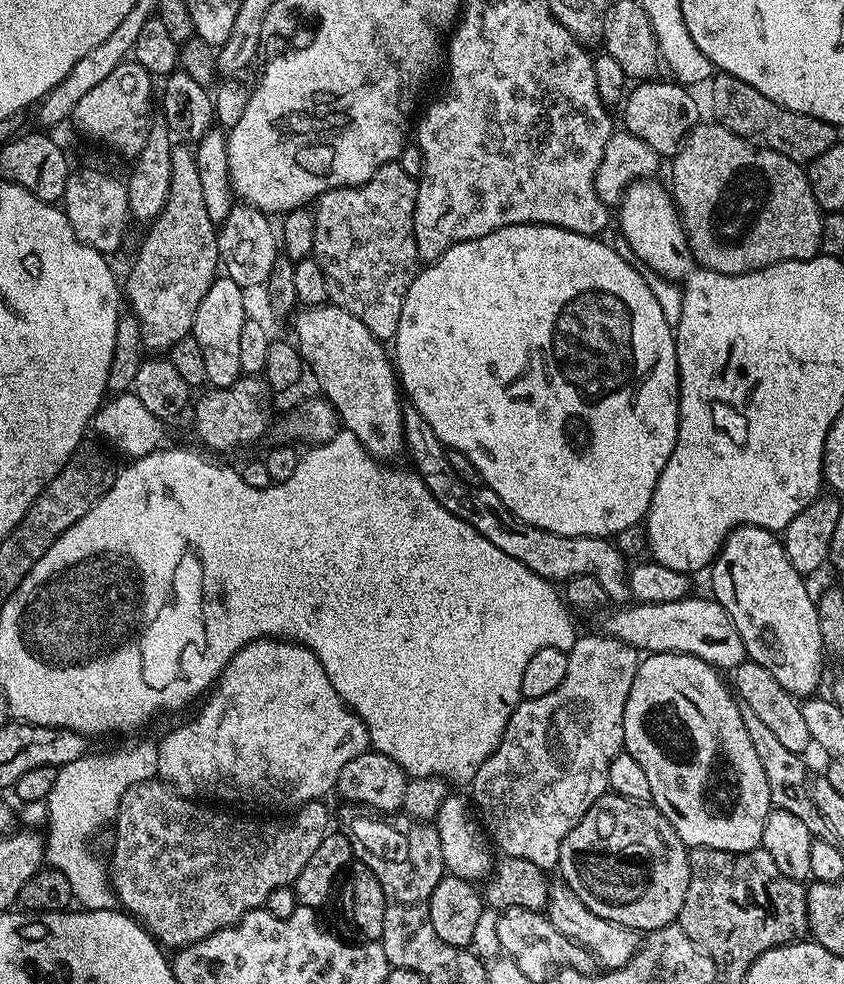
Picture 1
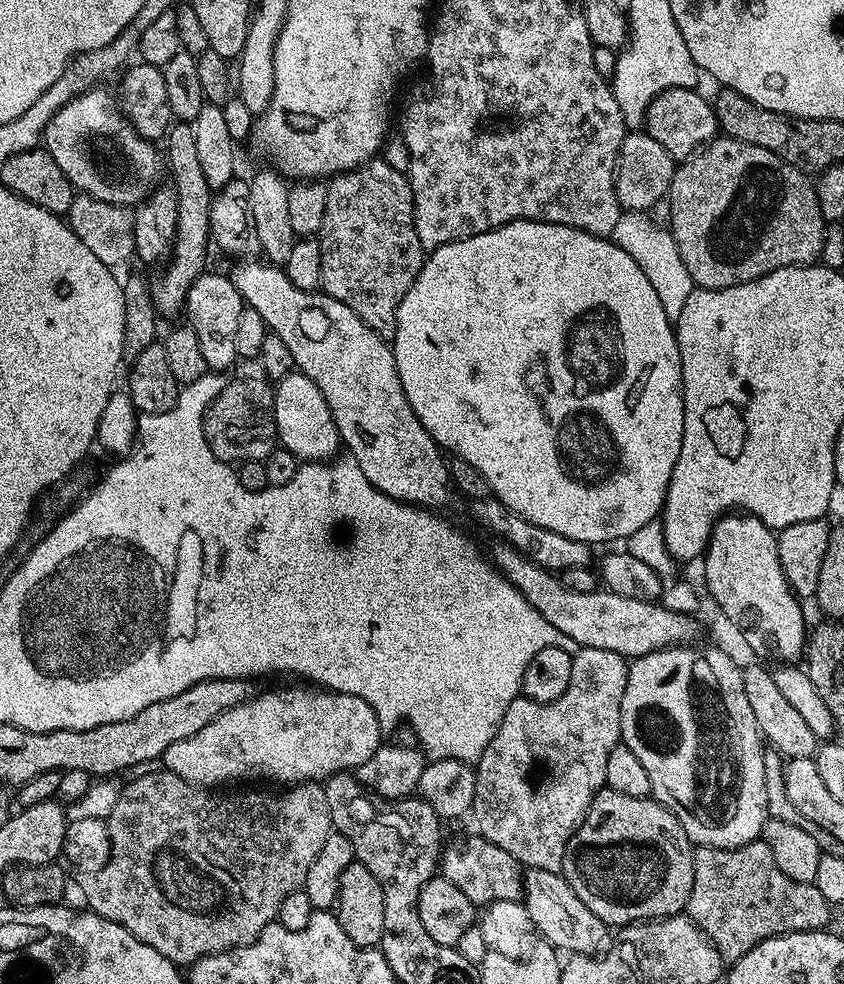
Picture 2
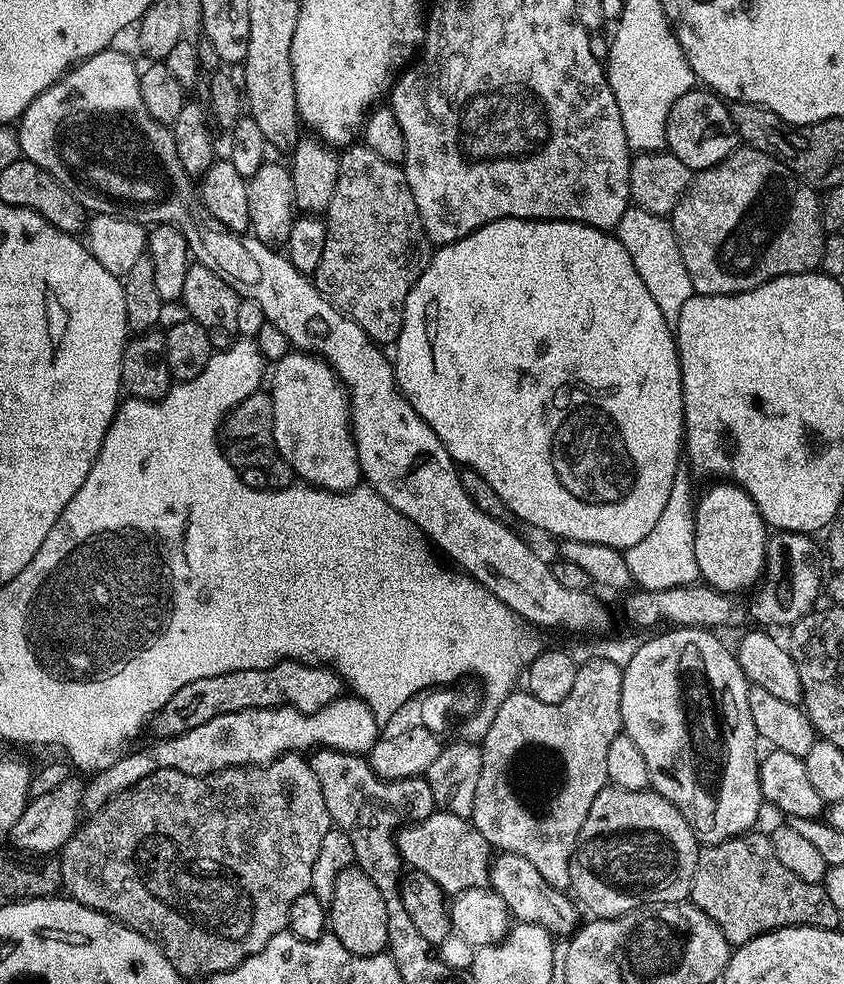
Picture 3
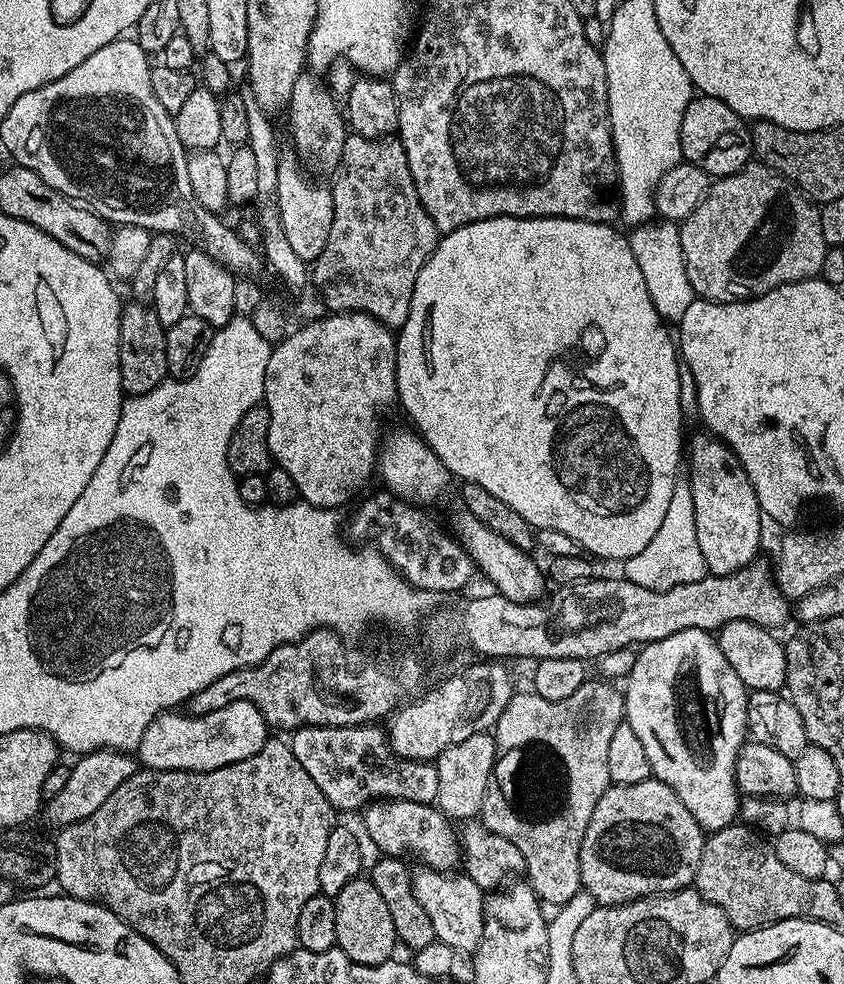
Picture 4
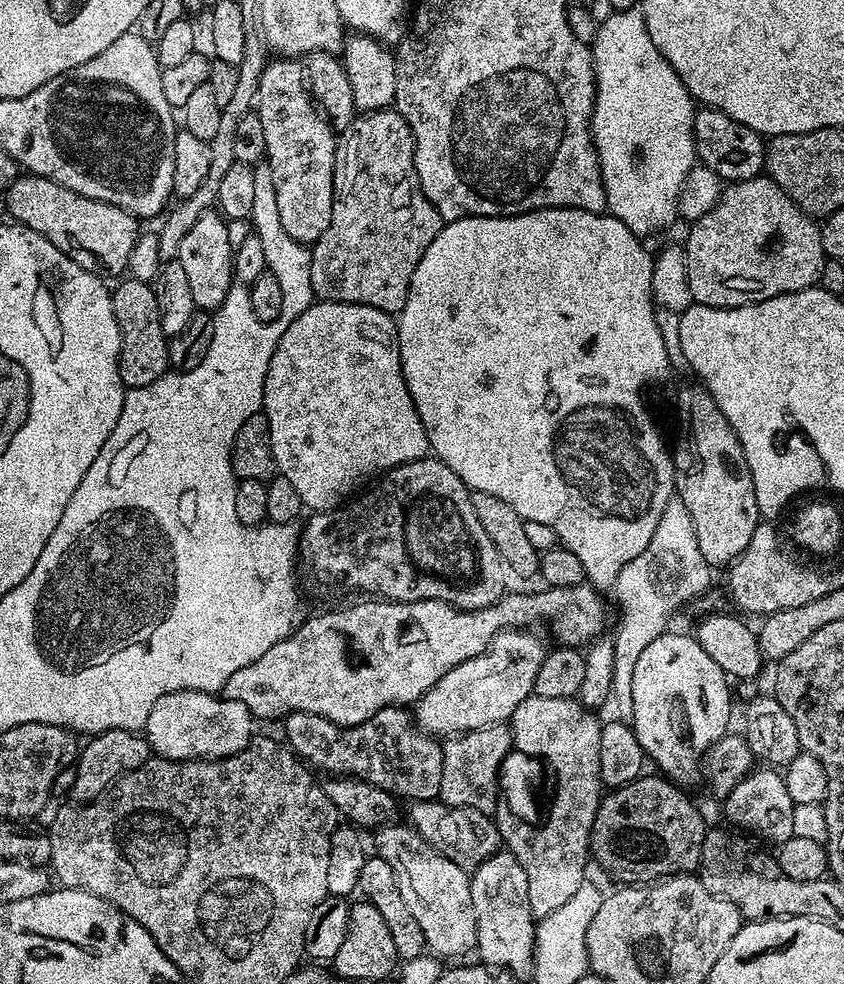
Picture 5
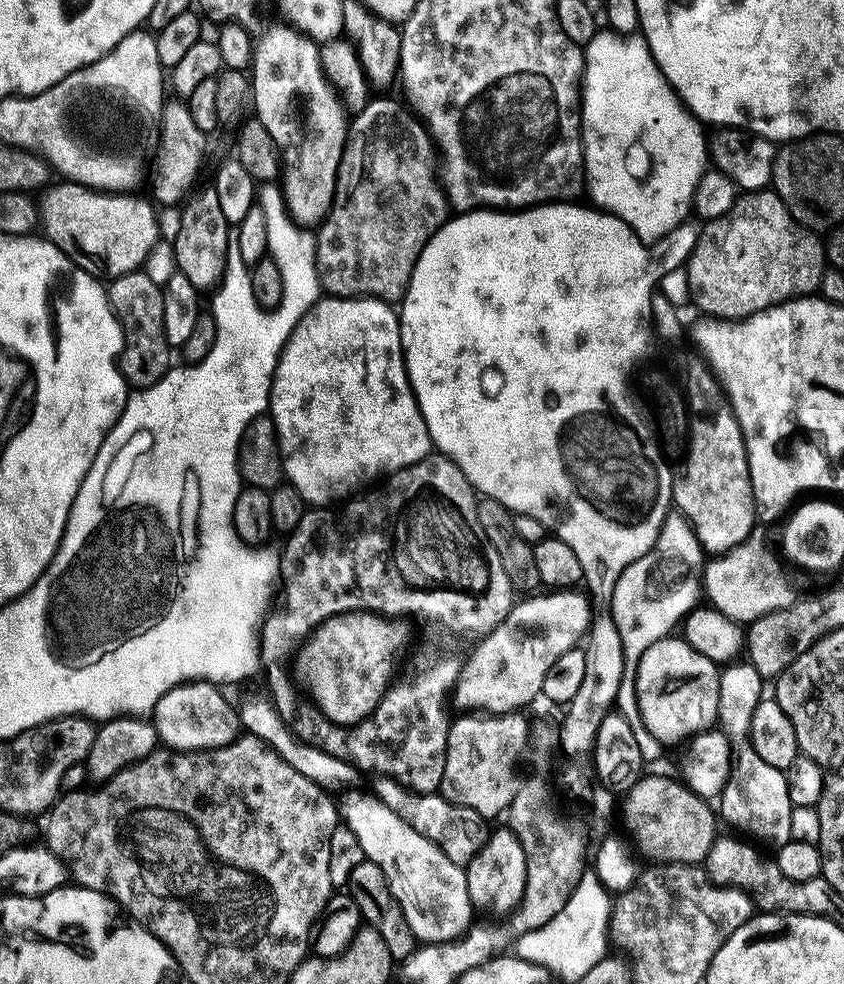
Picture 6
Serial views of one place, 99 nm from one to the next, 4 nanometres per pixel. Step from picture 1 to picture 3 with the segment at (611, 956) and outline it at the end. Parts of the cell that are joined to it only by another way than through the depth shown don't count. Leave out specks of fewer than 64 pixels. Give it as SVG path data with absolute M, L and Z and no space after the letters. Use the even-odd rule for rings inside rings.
M500 852L488 869L488 884L499 894L502 902L506 902L509 913L519 923L537 924L545 928L547 932L557 937L564 936L563 938L571 937L576 931L578 908L573 897L567 891L550 886L550 882L546 882L546 878L538 874L535 866L531 862L526 862L526 858L518 854Z

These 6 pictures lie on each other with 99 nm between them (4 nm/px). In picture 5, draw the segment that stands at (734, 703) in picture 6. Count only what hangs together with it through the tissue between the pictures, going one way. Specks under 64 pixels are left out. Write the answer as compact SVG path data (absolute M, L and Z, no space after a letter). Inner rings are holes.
M760 766L743 776L734 786L734 790L730 790L730 794L723 797L722 804L724 816L733 824L733 829L743 830L761 841L769 840L772 846L786 842L793 835L794 805L786 791L783 775L771 767Z

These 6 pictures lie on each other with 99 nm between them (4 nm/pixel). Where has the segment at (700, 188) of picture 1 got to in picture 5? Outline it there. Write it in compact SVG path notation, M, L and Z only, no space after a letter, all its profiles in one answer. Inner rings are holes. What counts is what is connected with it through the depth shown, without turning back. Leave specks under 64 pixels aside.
M761 174L749 180L737 180L729 183L727 187L721 191L714 210L702 214L702 218L691 221L689 228L692 229L688 232L688 241L683 241L682 247L684 249L684 261L688 267L690 294L692 295L693 301L697 304L705 304L706 306L714 306L715 308L741 308L747 304L761 304L763 300L769 300L782 294L801 292L820 283L822 266L824 265L826 257L822 250L822 238L820 237L820 229L817 221L813 219L813 217L807 216L773 180L768 179L767 175Z

